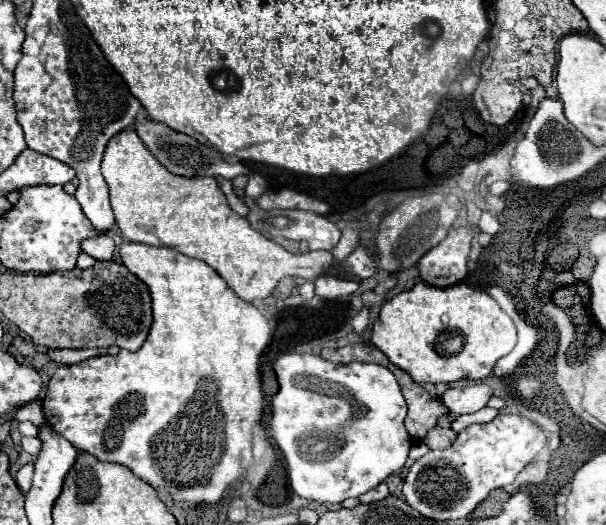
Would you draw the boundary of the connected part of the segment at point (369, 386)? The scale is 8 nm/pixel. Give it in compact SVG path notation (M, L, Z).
M282 354L276 362L274 362L274 370L280 382L280 390L276 392L276 396L272 398L272 416L270 416L270 434L276 440L276 446L280 448L282 456L286 458L288 464L288 480L292 490L310 501L327 502L330 504L341 504L346 498L359 498L364 492L376 488L380 482L384 482L390 474L398 472L406 460L408 460L408 452L412 448L412 436L406 432L404 428L404 416L406 416L406 402L404 396L400 392L400 386L394 378L394 374L380 364L362 364L362 362L350 362L350 364L334 364L334 362L326 362L324 358L316 356L316 354Z

